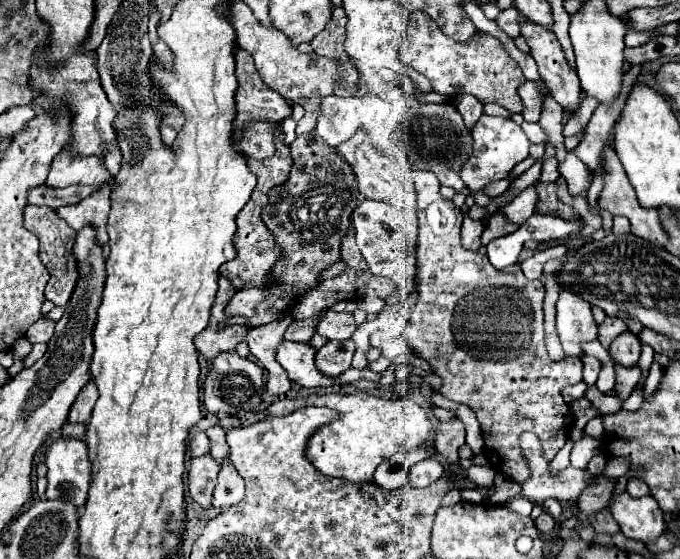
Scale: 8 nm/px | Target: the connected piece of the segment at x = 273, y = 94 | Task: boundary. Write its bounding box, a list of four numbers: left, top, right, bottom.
[235,47,291,129]

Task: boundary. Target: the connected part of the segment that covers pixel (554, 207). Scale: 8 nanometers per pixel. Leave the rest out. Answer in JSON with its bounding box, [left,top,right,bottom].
[537,183,575,219]

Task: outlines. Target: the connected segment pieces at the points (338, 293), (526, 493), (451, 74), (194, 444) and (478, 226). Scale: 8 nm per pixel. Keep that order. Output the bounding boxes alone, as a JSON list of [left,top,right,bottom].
[[293,229,401,319],[519,431,591,503],[399,13,525,113],[188,433,209,456],[461,217,483,251]]

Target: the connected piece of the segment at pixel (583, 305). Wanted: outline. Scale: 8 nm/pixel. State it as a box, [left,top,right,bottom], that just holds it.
[557,285,597,357]

